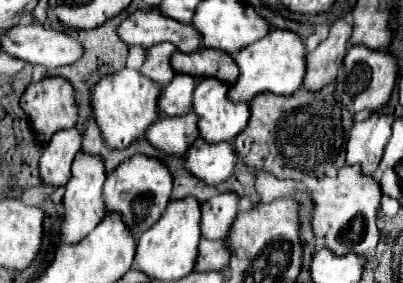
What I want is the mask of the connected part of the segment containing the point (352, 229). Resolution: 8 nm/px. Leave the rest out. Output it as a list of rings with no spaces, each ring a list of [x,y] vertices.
[[[343,166],[337,170],[337,176],[323,176],[309,196],[313,200],[311,228],[315,238],[321,240],[327,250],[335,256],[345,256],[349,252],[369,256],[375,252],[379,242],[379,228],[375,220],[381,202],[381,188],[371,176],[363,176],[359,166]]]

